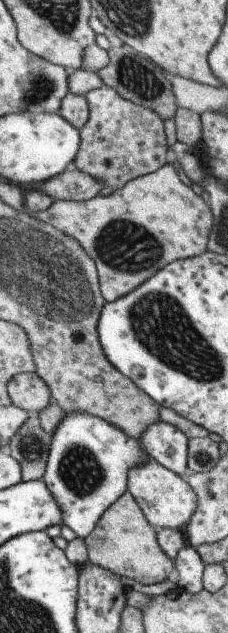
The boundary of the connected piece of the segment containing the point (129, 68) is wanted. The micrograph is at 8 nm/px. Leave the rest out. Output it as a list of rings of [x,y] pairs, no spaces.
[[[132,46],[112,47],[108,52],[110,64],[97,72],[106,85],[115,88],[130,102],[155,110],[163,120],[170,120],[176,116],[176,110],[180,106],[173,84],[168,80],[168,74],[164,74],[163,68],[151,58],[138,54]]]

